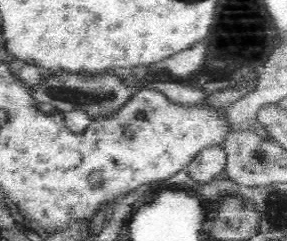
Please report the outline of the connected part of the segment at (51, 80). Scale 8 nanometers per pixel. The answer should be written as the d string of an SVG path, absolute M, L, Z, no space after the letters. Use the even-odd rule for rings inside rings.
M75 70L42 71L39 83L35 83L35 85L22 84L32 103L49 105L62 113L82 109L93 119L102 119L115 113L135 91L131 86L122 83L114 74L75 72Z

